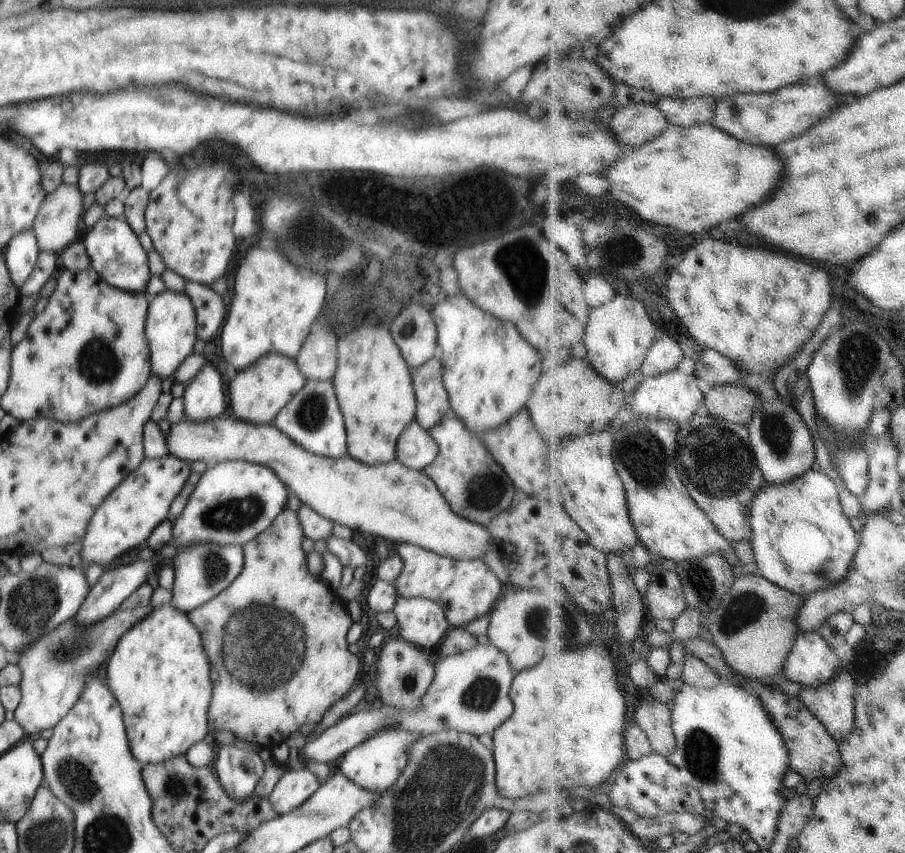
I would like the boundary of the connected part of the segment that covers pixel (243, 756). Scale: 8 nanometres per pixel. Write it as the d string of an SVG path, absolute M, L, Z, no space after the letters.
M234 744L231 746L218 745L216 749L218 752L216 756L214 755L211 765L214 767L214 772L223 791L225 791L230 798L234 798L236 802L242 802L242 800L250 798L250 796L254 794L256 784L258 784L258 780L262 778L262 774L264 774L265 770L265 762L260 756L261 750L244 750L234 746Z

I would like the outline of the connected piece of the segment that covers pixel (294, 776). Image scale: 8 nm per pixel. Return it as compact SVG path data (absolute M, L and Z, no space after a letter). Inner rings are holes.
M307 767L298 770L288 768L286 774L278 780L278 783L270 794L270 806L274 808L274 812L278 815L288 814L298 808L298 806L302 806L304 802L307 802L318 791L320 786L318 777L308 770Z

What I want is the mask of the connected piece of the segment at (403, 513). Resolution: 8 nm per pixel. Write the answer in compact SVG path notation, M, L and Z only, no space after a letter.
M224 415L206 422L190 422L184 418L176 424L171 424L170 432L166 435L166 446L170 454L190 464L202 461L206 462L208 467L212 467L225 461L240 460L265 465L278 476L287 489L296 494L302 503L314 509L317 514L332 522L345 525L353 532L367 536L371 540L380 539L386 542L398 542L400 545L403 543L417 545L439 556L457 561L483 560L488 550L493 549L490 532L485 527L454 514L450 504L438 491L436 484L425 473L408 468L397 460L388 464L368 466L349 455L340 456L340 458L316 456L280 432L275 425L258 426L238 419L232 420Z

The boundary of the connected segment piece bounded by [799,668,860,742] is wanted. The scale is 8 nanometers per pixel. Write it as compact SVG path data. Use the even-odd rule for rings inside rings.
M848 668L842 670L838 678L820 688L803 688L799 698L808 709L824 722L828 732L838 740L852 736L856 728L856 694L859 685Z

